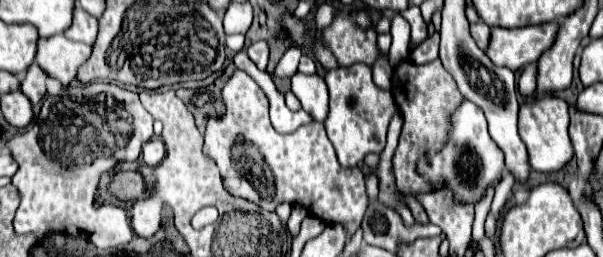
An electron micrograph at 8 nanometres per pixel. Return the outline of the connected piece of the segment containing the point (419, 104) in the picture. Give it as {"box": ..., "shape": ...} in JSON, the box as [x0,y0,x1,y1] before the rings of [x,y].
{"box":[392,59,464,193],"shape":[[[436,59],[426,65],[414,65],[410,61],[400,63],[394,69],[392,77],[392,93],[394,101],[404,117],[404,127],[400,133],[400,143],[394,153],[394,175],[398,189],[408,193],[424,193],[432,191],[432,187],[416,173],[416,161],[426,151],[440,151],[446,143],[448,135],[448,117],[452,111],[464,101],[460,91],[456,89],[456,81],[452,81],[452,75],[442,67],[442,63]]]}

